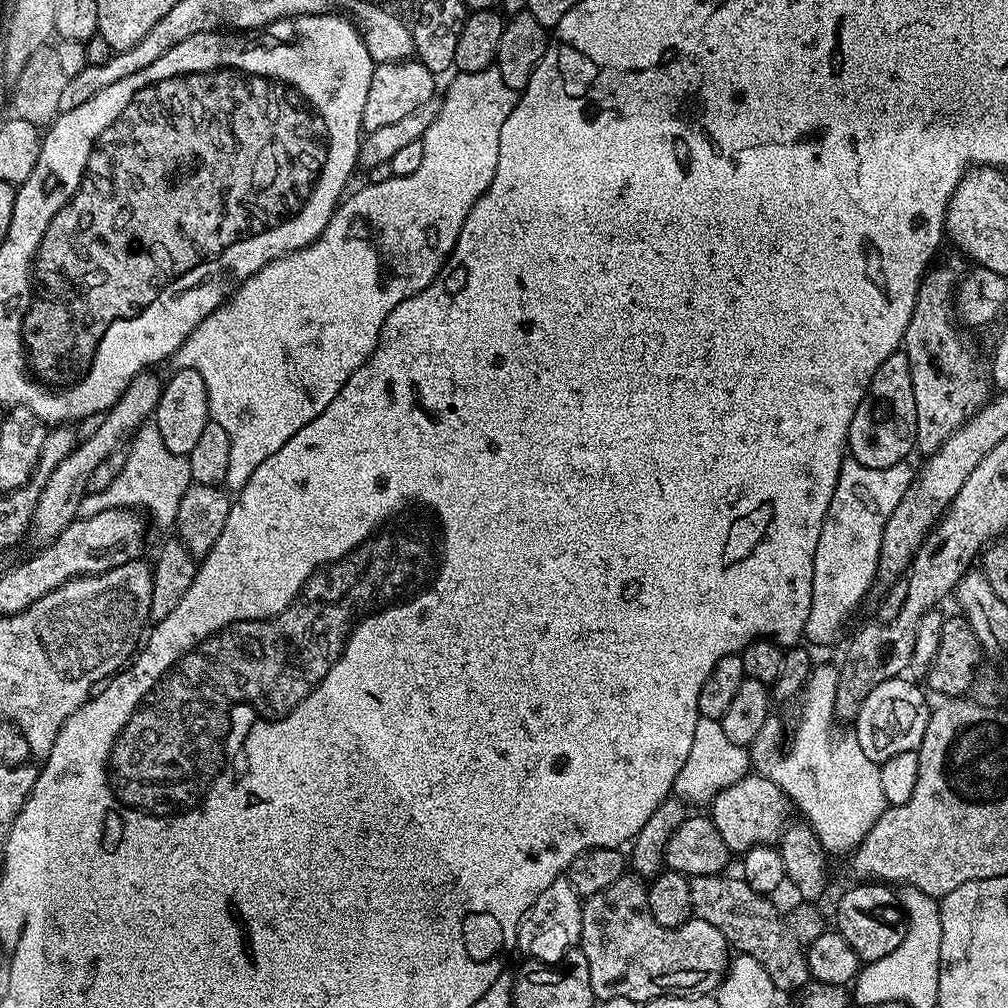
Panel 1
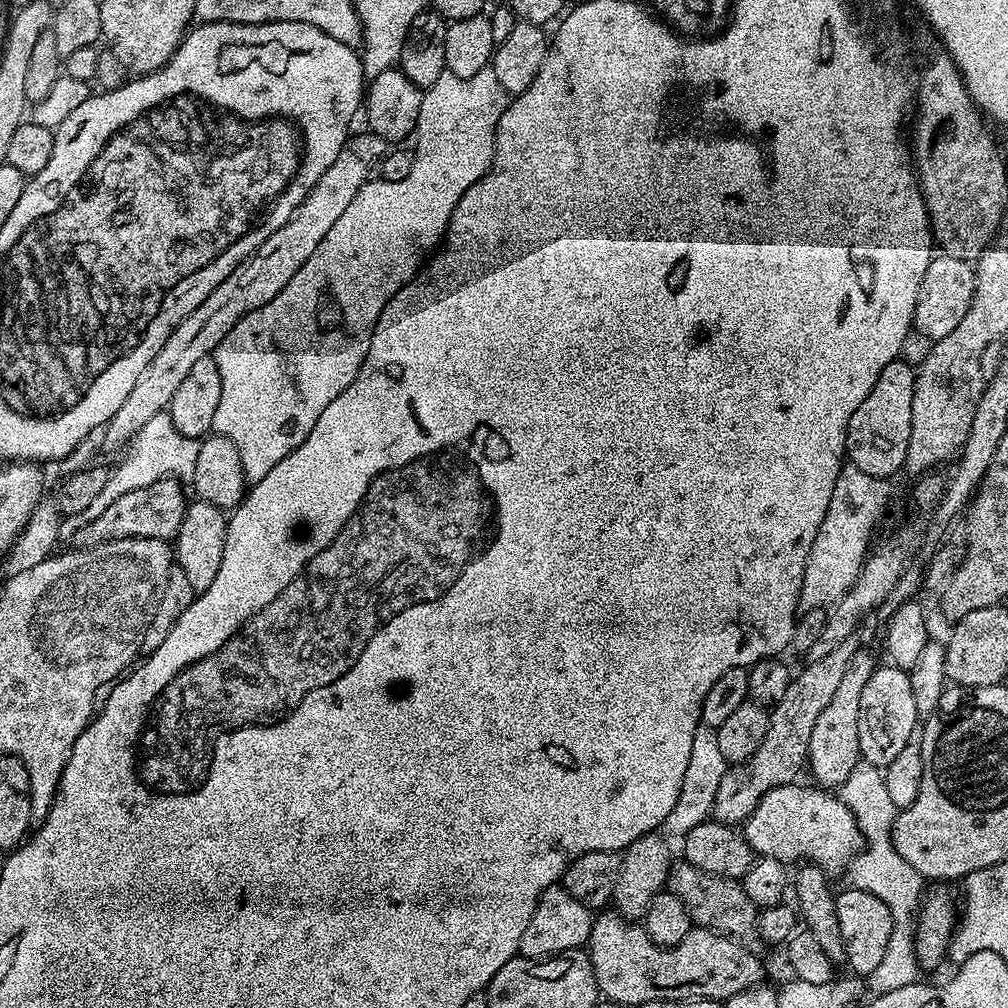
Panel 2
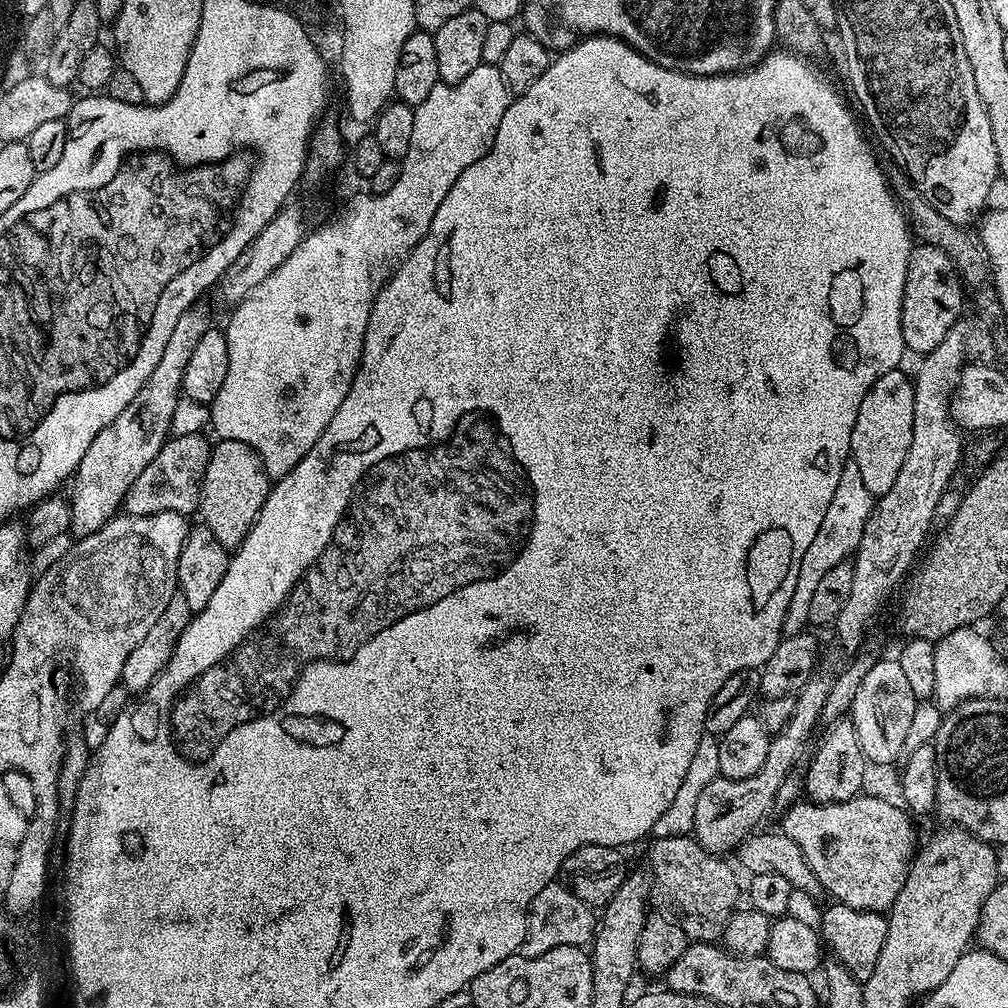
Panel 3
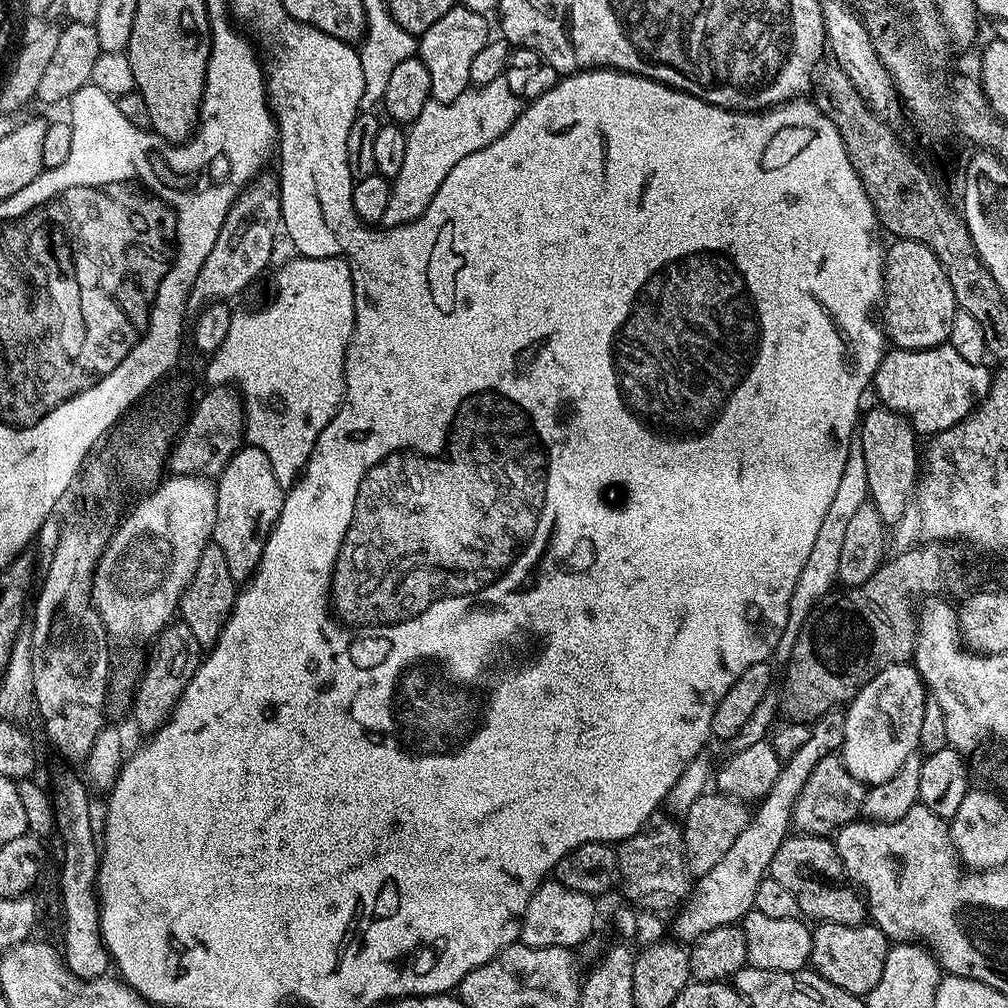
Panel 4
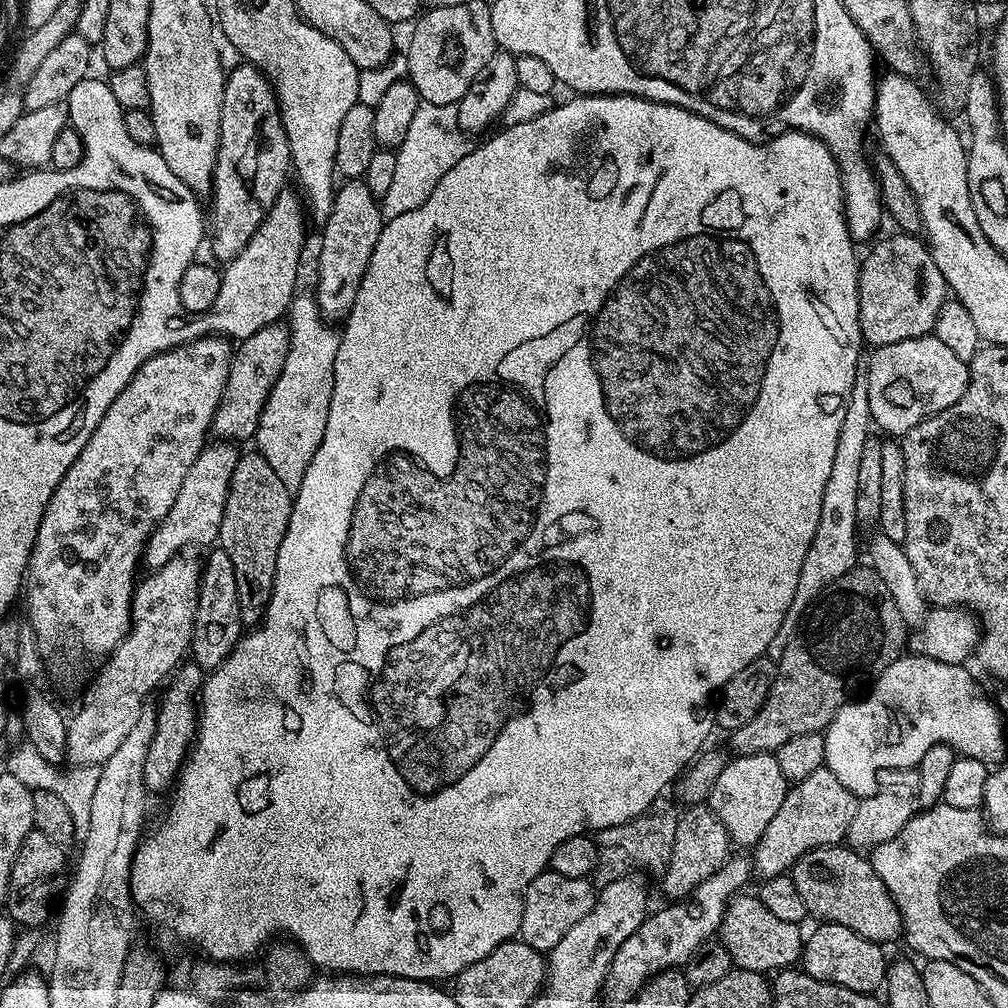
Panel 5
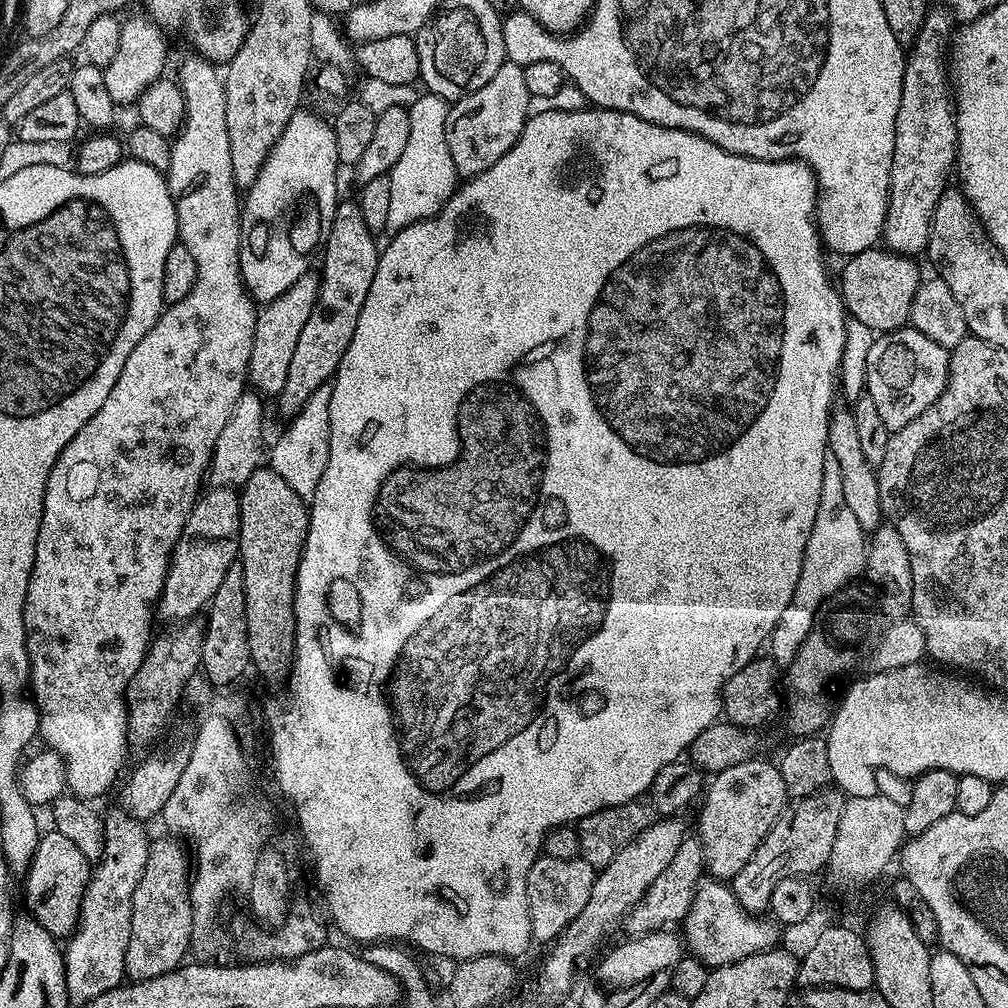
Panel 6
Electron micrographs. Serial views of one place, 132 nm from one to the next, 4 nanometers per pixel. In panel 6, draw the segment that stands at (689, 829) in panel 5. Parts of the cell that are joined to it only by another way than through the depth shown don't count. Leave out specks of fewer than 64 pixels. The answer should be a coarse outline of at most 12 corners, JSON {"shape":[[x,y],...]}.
{"shape":[[686,838],[628,911],[633,938],[679,925],[705,872],[699,839]]}

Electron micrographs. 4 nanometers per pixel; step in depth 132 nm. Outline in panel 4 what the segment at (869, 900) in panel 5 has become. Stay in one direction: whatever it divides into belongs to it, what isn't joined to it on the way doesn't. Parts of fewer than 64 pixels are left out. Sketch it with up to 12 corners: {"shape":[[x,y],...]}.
{"shape":[[824,834],[789,835],[768,872],[809,921],[865,923]]}

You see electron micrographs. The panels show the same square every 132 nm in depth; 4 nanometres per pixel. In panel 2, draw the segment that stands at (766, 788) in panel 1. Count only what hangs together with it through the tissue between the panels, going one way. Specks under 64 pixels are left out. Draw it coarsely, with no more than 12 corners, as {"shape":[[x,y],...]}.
{"shape":[[770,790],[742,825],[757,857],[843,869],[864,836],[839,795]]}

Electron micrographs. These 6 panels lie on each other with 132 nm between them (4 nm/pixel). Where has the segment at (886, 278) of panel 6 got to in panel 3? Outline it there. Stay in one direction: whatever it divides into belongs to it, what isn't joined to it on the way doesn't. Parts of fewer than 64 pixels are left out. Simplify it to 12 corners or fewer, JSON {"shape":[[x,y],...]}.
{"shape":[[942,250],[908,254],[902,338],[927,354],[961,319],[966,289]]}

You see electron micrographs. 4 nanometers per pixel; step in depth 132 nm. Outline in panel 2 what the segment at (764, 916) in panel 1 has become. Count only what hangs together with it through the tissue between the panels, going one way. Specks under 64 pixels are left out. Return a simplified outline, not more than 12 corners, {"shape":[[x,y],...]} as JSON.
{"shape":[[680,858],[666,888],[695,927],[733,938],[756,932],[740,880]]}

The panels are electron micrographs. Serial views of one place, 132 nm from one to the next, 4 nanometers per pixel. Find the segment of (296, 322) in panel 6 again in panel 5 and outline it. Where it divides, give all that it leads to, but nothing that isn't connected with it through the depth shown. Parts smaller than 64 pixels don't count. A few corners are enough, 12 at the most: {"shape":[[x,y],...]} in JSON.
{"shape":[[280,322],[239,341],[212,432],[251,441],[289,350]]}

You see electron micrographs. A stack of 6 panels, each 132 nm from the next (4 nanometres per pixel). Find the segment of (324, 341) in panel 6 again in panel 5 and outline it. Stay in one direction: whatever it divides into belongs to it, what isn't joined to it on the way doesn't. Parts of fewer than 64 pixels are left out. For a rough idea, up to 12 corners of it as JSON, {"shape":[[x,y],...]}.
{"shape":[[363,179],[335,189],[314,299],[347,320],[386,223]]}

